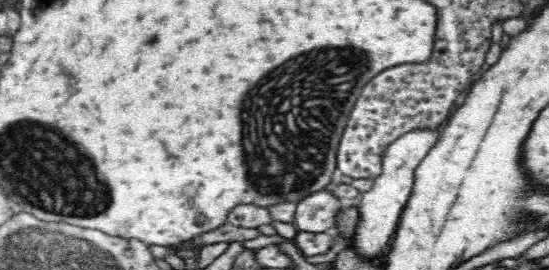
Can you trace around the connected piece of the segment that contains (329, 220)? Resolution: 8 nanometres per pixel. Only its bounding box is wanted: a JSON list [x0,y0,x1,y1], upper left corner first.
[294,191,343,233]

